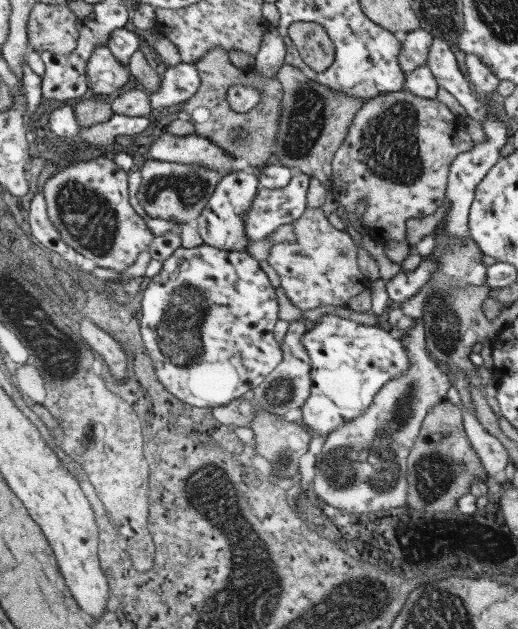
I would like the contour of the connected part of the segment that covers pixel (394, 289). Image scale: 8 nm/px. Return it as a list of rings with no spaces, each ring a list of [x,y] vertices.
[[[426,258],[419,263],[419,266],[412,271],[401,270],[390,281],[385,281],[386,292],[392,305],[398,305],[410,299],[417,292],[422,290],[422,286],[428,282],[437,271],[439,263],[432,258]]]

